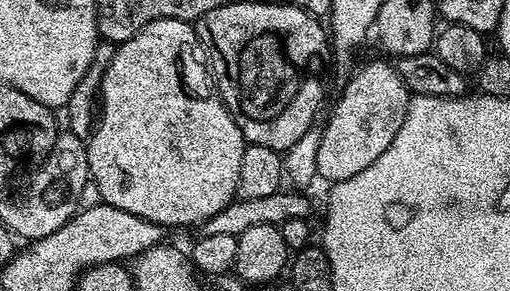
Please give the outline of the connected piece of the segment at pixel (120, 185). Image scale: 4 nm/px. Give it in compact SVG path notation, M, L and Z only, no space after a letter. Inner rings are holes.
M157 20L156 22L148 22L148 26L144 26L132 38L128 38L123 44L115 47L112 62L102 79L100 119L86 145L90 179L99 186L105 203L111 204L113 208L128 210L128 214L136 214L136 218L144 218L148 222L161 224L166 230L186 228L189 224L202 226L206 220L233 203L239 195L240 158L244 158L246 146L246 139L242 136L240 126L234 121L234 116L228 111L226 104L218 94L217 87L212 83L211 69L207 67L200 55L198 33L191 21Z

